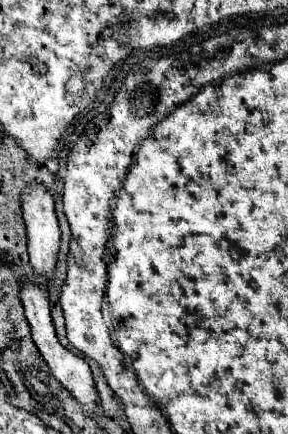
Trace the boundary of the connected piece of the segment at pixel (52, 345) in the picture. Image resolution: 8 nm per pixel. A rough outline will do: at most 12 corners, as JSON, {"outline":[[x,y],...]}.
{"outline":[[25,284],[21,302],[51,374],[91,418],[101,414],[89,364],[59,344],[49,298]]}

